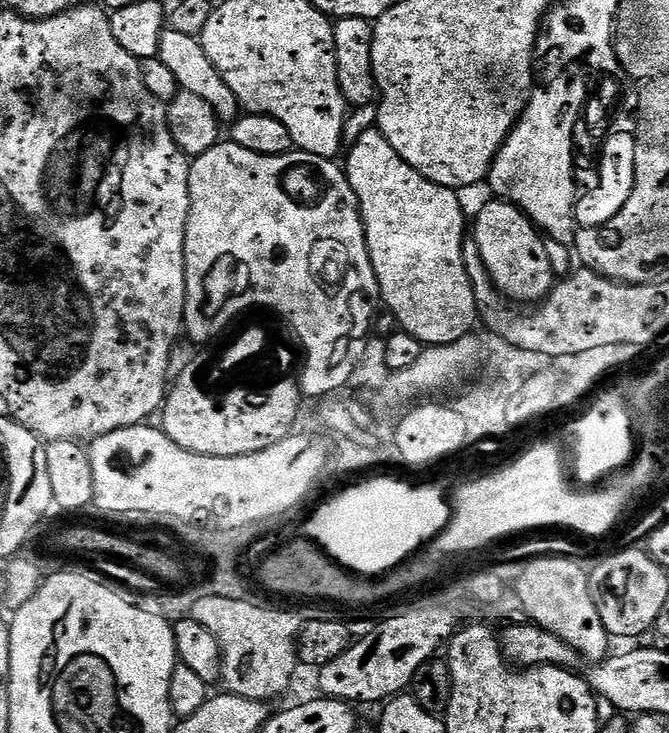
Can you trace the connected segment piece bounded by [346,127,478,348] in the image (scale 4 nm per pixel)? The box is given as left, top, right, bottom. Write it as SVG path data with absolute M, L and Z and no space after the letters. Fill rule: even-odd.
M379 127L366 130L366 134L362 134L362 138L358 138L358 142L354 142L354 146L347 149L347 155L346 175L360 203L360 216L364 219L364 237L368 243L368 253L370 254L370 262L374 266L376 281L380 287L379 299L382 301L383 307L385 304L392 311L393 318L400 323L397 325L414 338L418 338L418 342L422 345L437 348L443 344L458 342L463 336L469 335L473 331L472 327L477 327L478 317L474 302L474 290L470 286L470 278L466 274L466 262L462 258L462 246L466 231L464 231L464 208L460 205L459 198L456 197L459 196L457 189L435 184L427 180L422 174L418 174L418 170L410 167L398 154L398 150L394 150L394 146L390 146L388 139L380 133Z

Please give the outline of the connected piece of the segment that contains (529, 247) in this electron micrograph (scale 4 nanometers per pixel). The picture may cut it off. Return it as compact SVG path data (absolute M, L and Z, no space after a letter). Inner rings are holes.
M489 199L489 204L480 208L476 216L476 231L474 237L478 244L478 254L490 274L492 284L504 293L512 302L539 302L552 291L554 277L550 266L550 254L546 254L546 240L538 231L535 224L529 220L528 215L520 208L515 208L506 200Z

